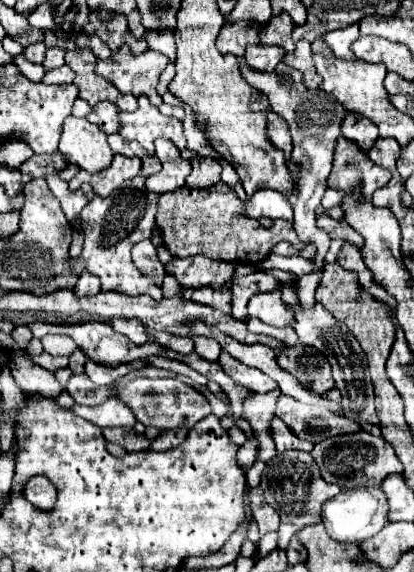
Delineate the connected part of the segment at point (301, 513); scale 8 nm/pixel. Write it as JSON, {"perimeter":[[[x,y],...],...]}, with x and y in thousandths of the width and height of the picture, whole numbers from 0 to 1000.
{"perimeter":[[[698,788],[664,795],[655,806],[645,806],[640,823],[630,830],[630,855],[640,862],[640,872],[659,890],[669,890],[679,904],[674,918],[674,949],[669,956],[688,960],[703,946],[703,939],[727,925],[727,918],[756,918],[775,911],[775,883],[790,872],[804,872],[814,862],[824,862],[819,848],[785,844],[766,813],[756,813],[751,792],[737,788]]]}

